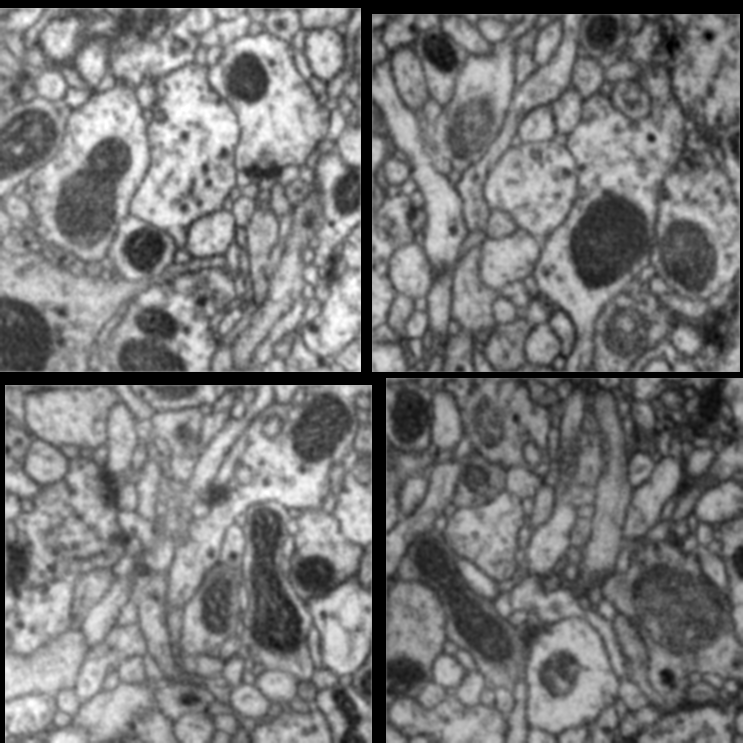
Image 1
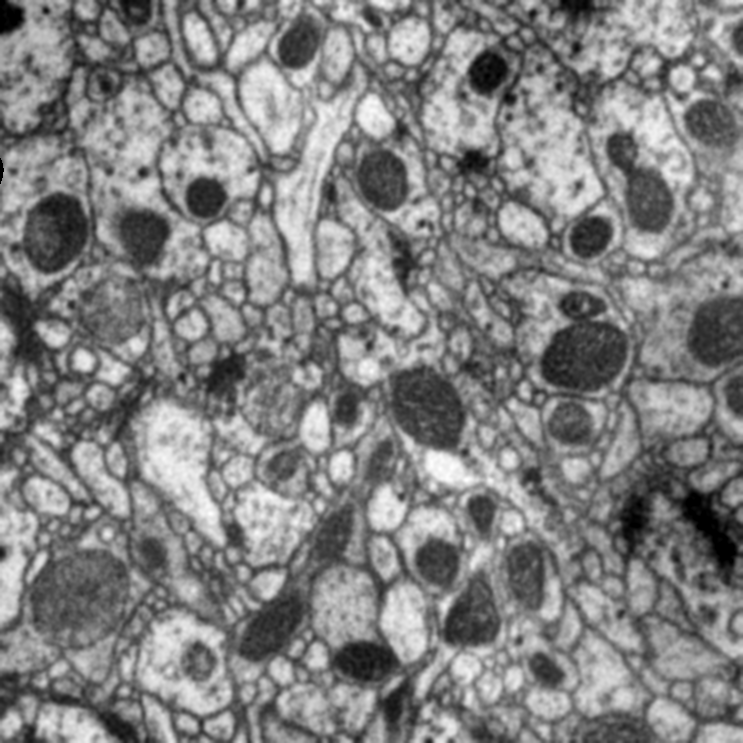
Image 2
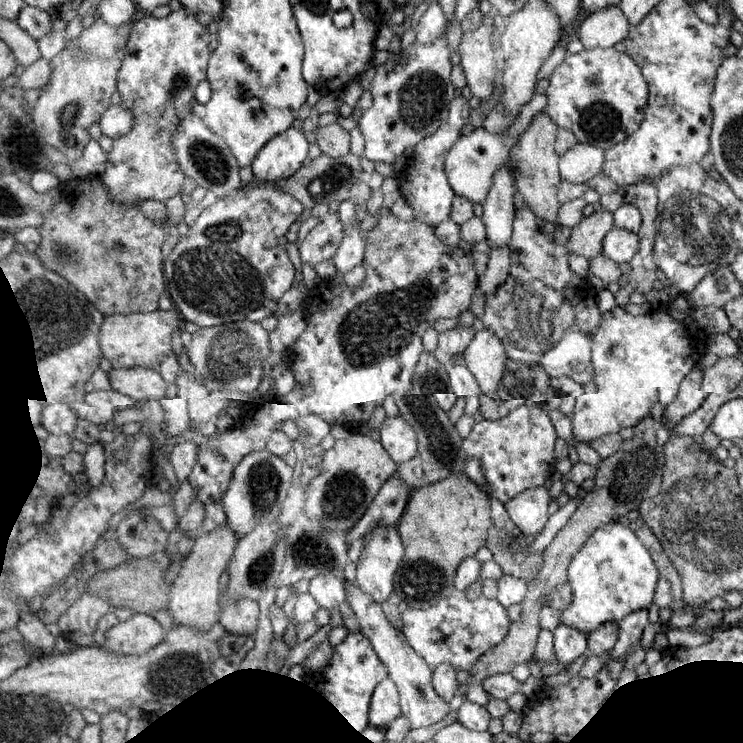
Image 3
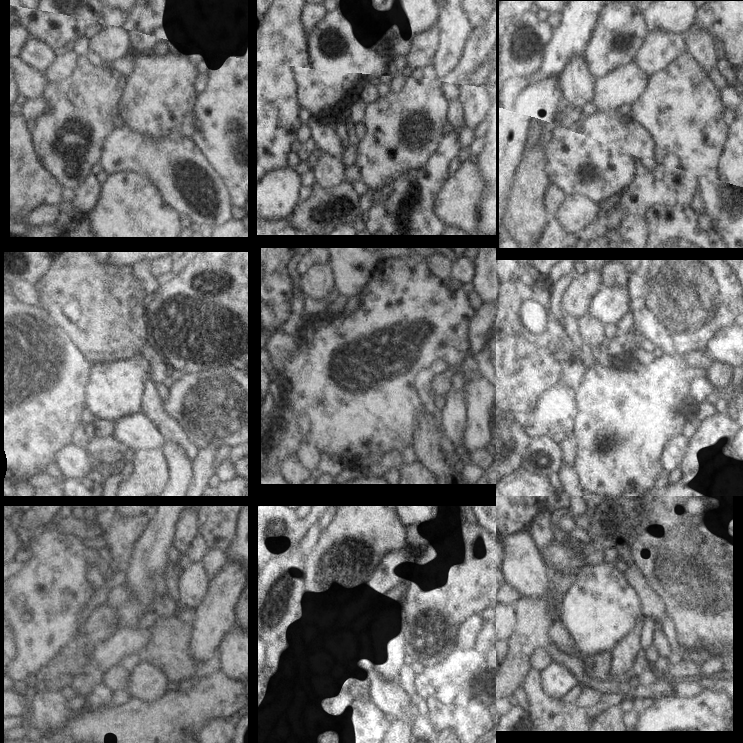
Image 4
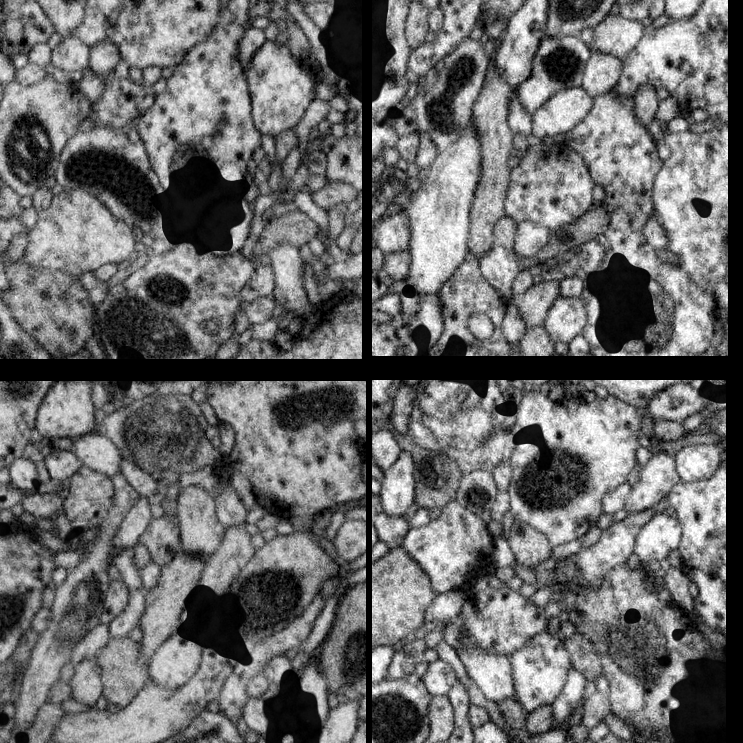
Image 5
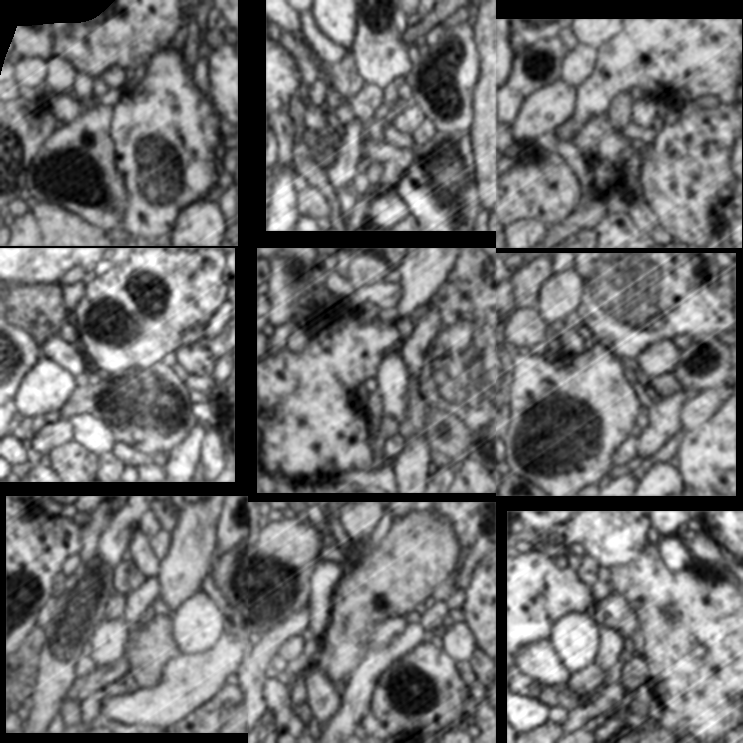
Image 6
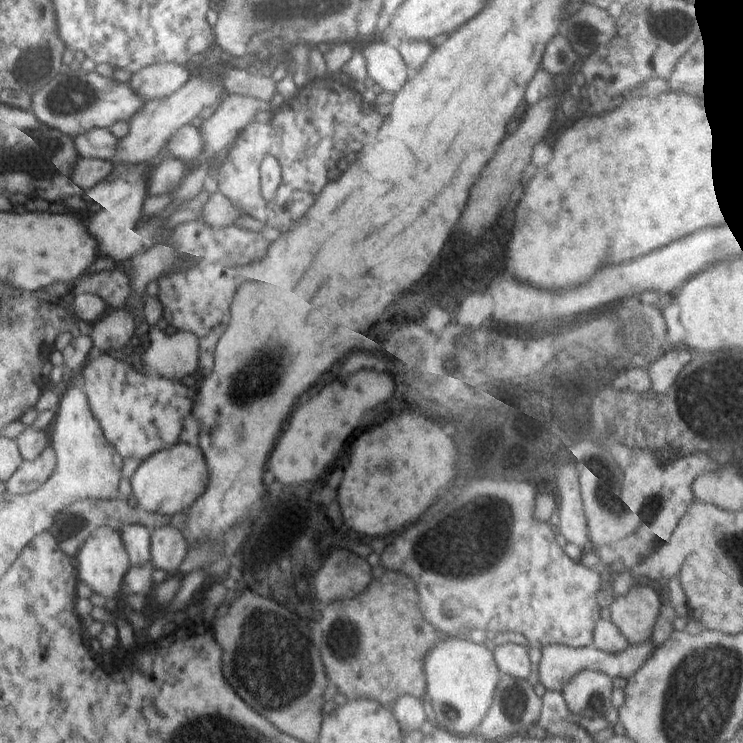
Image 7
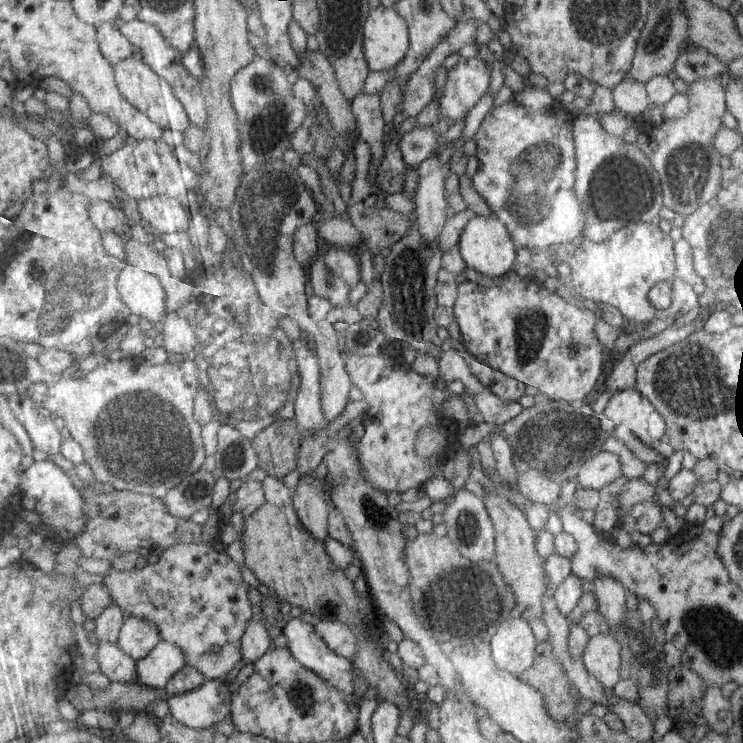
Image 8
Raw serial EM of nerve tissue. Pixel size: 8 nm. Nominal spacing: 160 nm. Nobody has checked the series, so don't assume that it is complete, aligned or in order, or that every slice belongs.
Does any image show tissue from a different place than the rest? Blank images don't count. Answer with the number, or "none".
7

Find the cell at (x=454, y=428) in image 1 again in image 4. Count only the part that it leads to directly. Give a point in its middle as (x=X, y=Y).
(x=479, y=396)

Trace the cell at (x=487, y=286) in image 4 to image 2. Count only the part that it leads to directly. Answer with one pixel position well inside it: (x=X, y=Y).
(x=299, y=195)

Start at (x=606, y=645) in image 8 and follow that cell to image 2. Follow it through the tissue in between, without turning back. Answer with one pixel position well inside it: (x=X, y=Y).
(x=674, y=725)

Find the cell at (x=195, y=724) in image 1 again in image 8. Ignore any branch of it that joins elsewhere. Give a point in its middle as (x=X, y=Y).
(x=514, y=647)

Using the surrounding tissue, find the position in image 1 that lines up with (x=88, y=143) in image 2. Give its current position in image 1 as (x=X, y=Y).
(x=650, y=157)

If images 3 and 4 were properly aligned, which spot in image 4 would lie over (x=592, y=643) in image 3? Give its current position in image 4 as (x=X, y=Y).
(x=581, y=686)

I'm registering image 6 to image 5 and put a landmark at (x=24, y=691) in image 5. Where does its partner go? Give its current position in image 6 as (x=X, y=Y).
(x=45, y=678)

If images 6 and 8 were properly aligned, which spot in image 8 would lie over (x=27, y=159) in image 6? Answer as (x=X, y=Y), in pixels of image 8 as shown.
(x=657, y=179)

